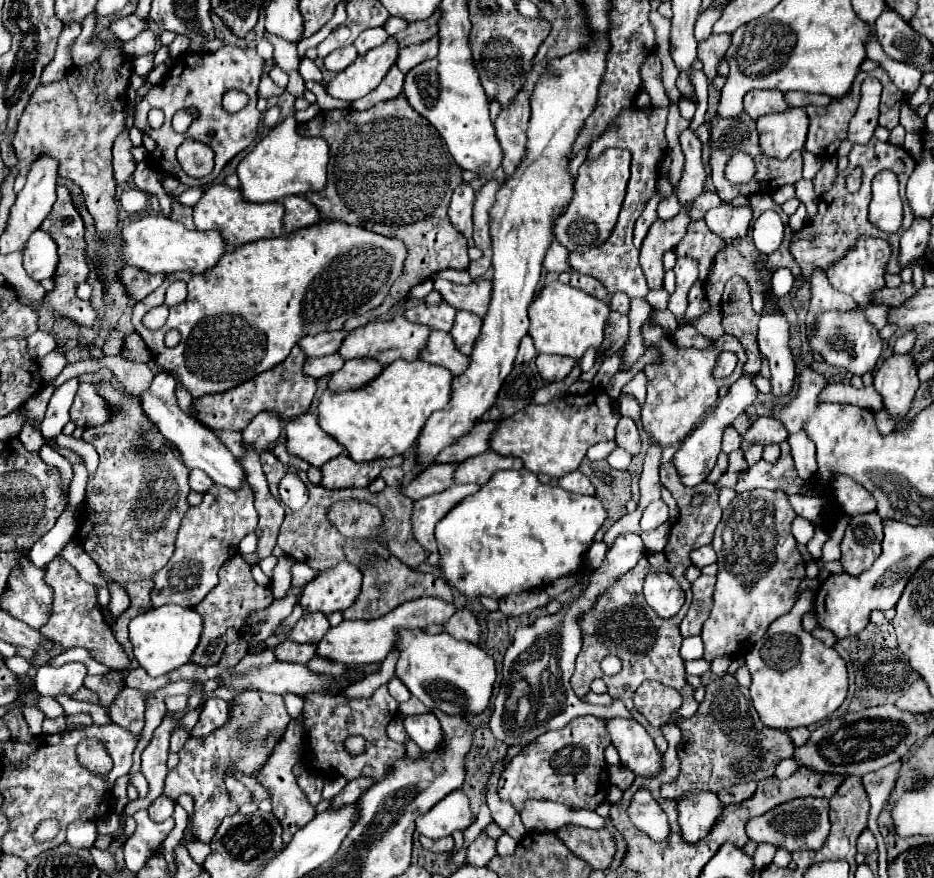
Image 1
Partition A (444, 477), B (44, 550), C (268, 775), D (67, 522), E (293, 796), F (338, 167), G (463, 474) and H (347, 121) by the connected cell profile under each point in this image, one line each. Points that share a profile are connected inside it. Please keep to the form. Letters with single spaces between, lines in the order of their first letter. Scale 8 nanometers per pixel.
A
B D
C E
F H
G

